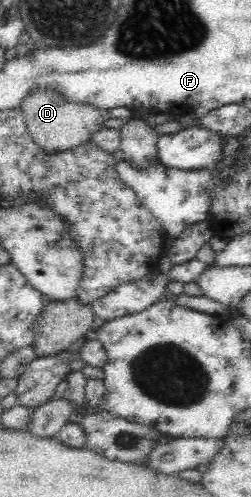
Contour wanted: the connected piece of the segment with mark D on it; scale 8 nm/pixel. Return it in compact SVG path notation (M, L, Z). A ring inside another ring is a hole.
M32 88L22 98L20 108L34 143L50 156L90 141L96 132L102 132L104 122L110 118L108 110L85 105L70 105L59 92L49 88Z

